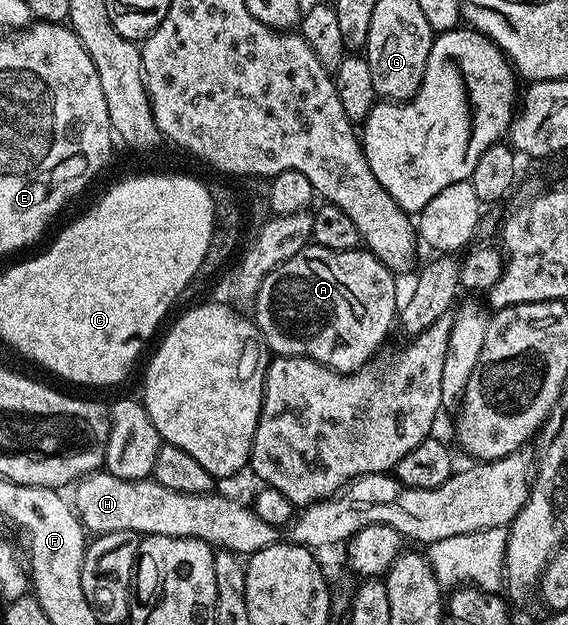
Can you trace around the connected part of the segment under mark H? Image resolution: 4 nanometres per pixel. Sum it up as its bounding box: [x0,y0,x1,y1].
[74,470,277,558]

